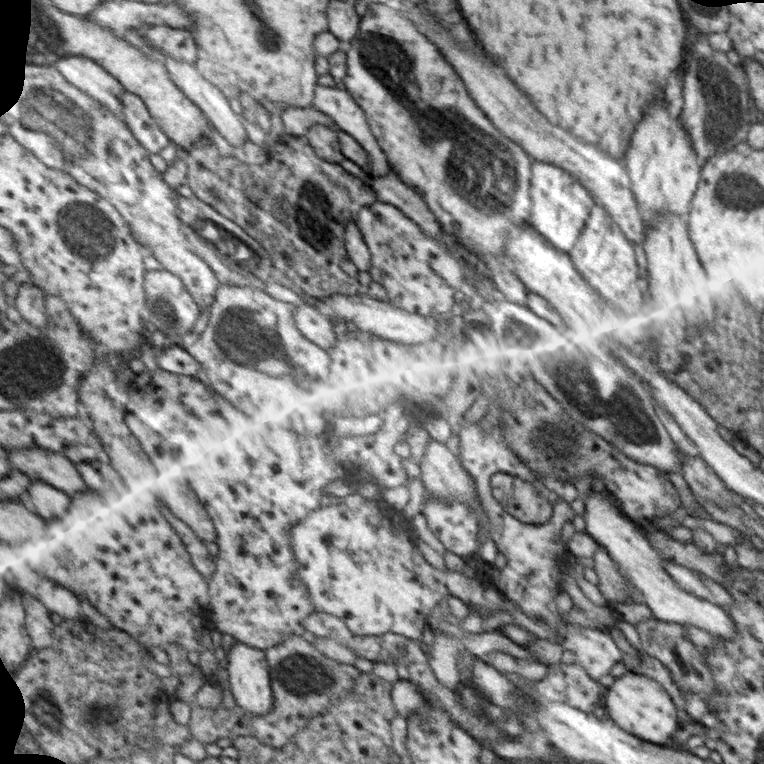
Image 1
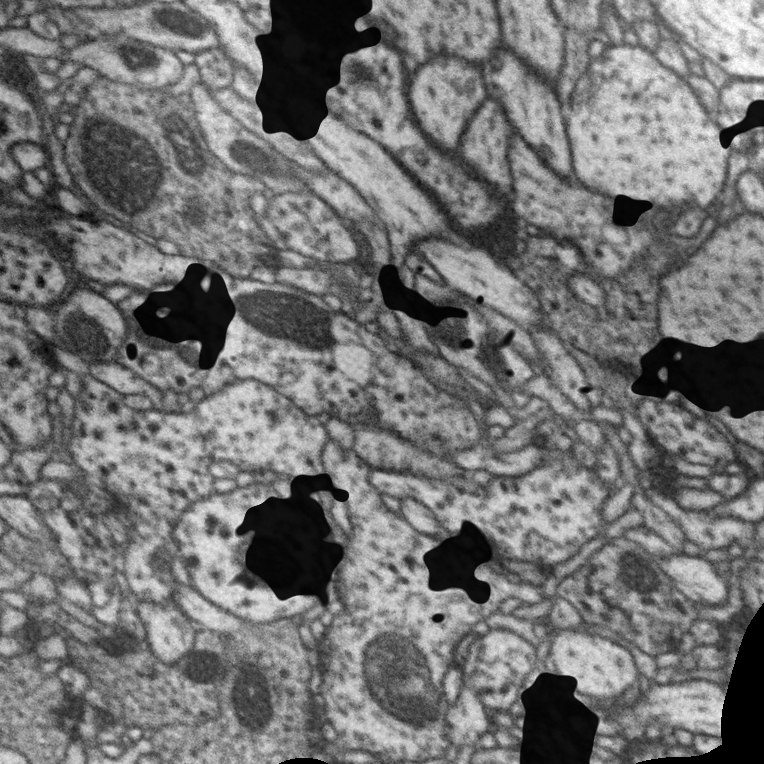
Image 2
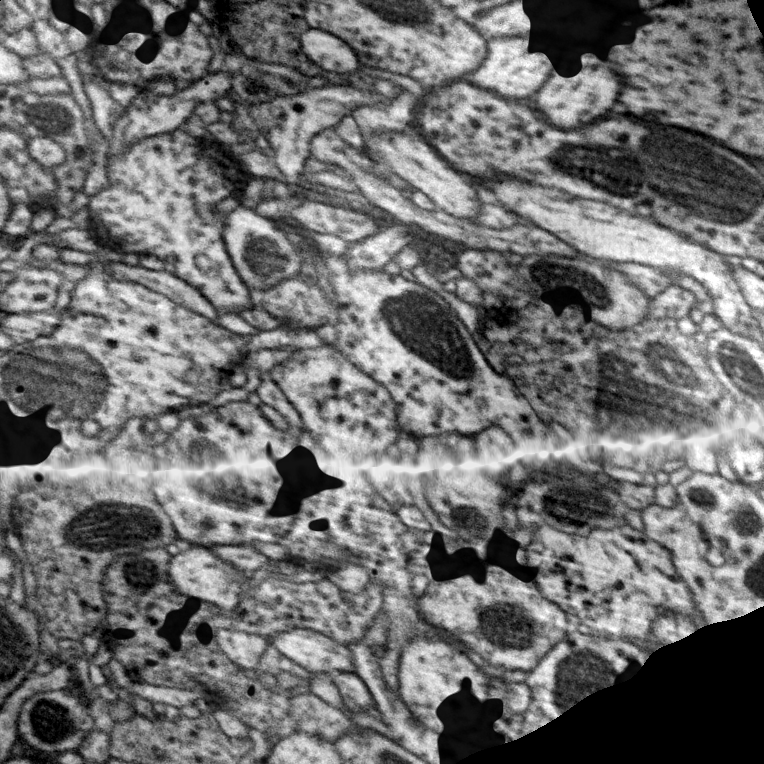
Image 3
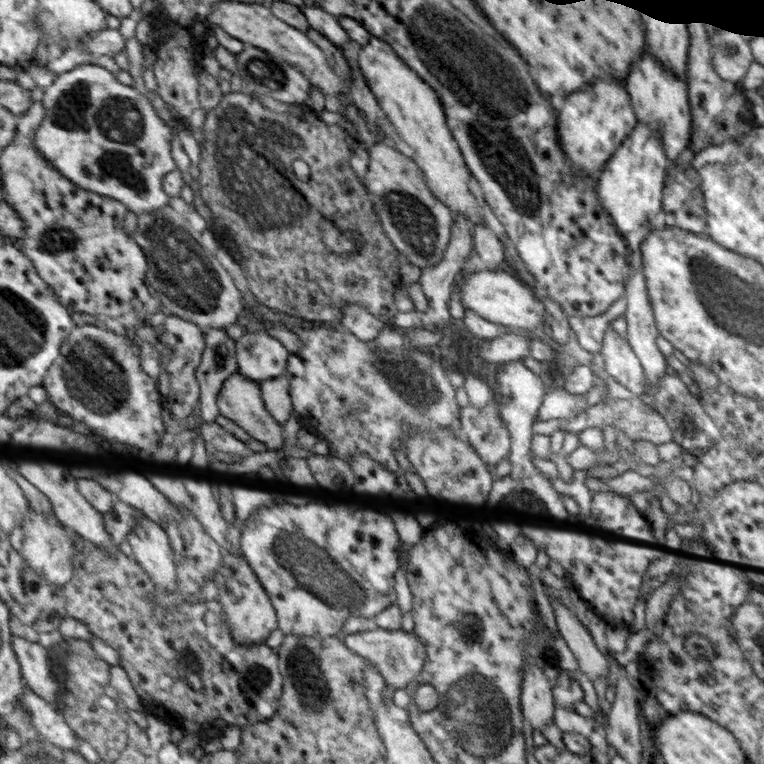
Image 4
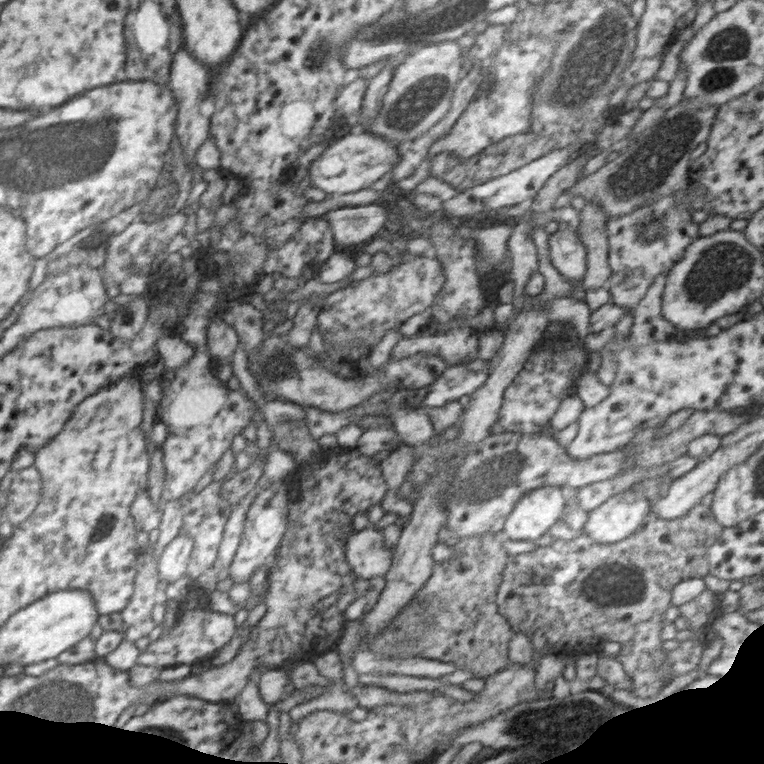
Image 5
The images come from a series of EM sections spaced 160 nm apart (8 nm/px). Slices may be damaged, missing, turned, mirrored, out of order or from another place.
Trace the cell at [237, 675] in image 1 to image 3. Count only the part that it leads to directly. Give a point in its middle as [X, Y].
[199, 572]

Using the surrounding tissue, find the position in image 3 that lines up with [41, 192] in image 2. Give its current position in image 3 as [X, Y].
[630, 506]

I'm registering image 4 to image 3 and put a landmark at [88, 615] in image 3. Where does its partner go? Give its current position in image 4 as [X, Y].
[243, 750]

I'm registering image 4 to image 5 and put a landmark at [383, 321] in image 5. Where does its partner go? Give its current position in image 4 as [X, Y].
[418, 458]

